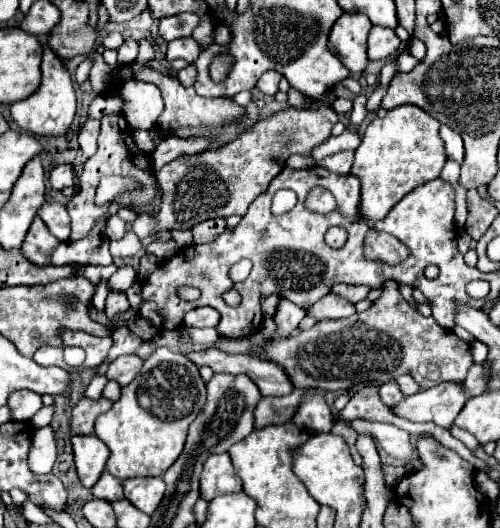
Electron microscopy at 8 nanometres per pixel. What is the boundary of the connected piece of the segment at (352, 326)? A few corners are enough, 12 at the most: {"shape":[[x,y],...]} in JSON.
{"shape":[[396,282],[361,314],[225,354],[283,366],[325,392],[411,374],[463,382],[469,344],[413,310]]}

